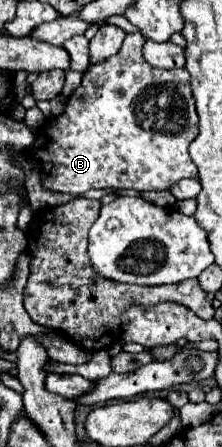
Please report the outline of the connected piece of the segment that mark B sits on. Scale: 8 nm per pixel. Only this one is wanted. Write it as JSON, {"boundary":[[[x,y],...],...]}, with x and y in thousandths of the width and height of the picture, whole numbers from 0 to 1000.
{"boundary":[[[626,72],[572,76],[545,112],[455,143],[383,157],[365,192],[302,224],[293,251],[207,271],[162,295],[149,327],[122,345],[185,369],[194,412],[248,430],[392,430],[473,421],[608,421],[608,425],[770,425],[824,398],[887,398],[887,371],[851,349],[851,322],[887,309],[896,260],[851,192],[851,161],[716,157],[653,143],[635,125]]]}

